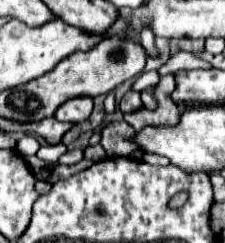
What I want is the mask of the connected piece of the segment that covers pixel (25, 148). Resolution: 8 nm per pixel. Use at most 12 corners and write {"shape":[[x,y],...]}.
{"shape":[[23,136],[17,150],[25,156],[37,154],[39,144],[33,136]]}

